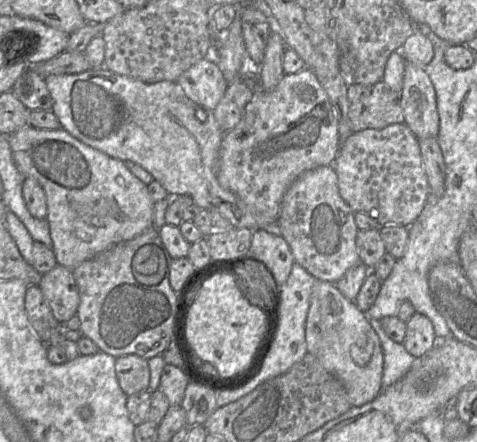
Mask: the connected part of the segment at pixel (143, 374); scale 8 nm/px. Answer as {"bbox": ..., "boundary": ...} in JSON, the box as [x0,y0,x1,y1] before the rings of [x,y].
{"bbox":[115,354,150,396],"boundary":[[[132,354],[120,356],[115,361],[115,373],[127,396],[148,389],[150,370],[147,359]]]}

